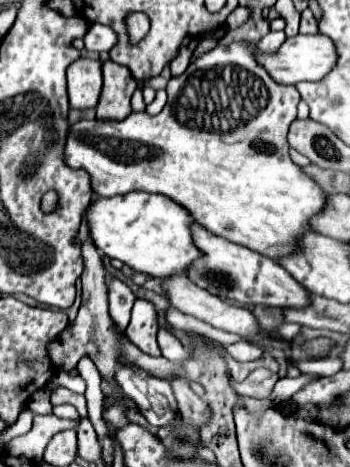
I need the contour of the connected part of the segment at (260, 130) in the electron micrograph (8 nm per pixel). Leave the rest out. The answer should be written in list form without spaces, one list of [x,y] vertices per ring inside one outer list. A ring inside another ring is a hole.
[[[235,42],[229,46],[219,44],[217,48],[213,48],[211,52],[203,54],[201,58],[197,58],[193,64],[189,64],[189,68],[177,76],[171,78],[167,84],[167,104],[165,108],[157,114],[157,116],[149,116],[147,112],[131,112],[125,120],[121,122],[101,122],[101,120],[81,120],[77,124],[71,126],[69,136],[67,136],[67,146],[65,146],[65,162],[71,168],[85,168],[91,176],[91,188],[93,192],[97,190],[99,196],[117,196],[117,194],[127,194],[127,192],[157,192],[163,196],[169,196],[171,200],[179,202],[181,206],[185,206],[197,222],[201,222],[203,228],[207,228],[209,232],[227,238],[231,242],[237,242],[245,248],[251,248],[275,262],[279,262],[281,258],[287,258],[289,254],[295,254],[301,248],[301,238],[311,232],[311,218],[317,216],[317,212],[321,212],[327,204],[329,204],[329,196],[323,192],[323,188],[309,176],[303,172],[303,168],[299,168],[291,156],[289,156],[289,142],[287,142],[287,130],[293,124],[293,120],[297,118],[297,104],[299,104],[299,92],[293,86],[281,86],[279,82],[273,82],[273,78],[269,76],[269,72],[263,66],[257,66],[257,58],[253,58],[253,54],[257,52],[257,46],[251,42]]]

